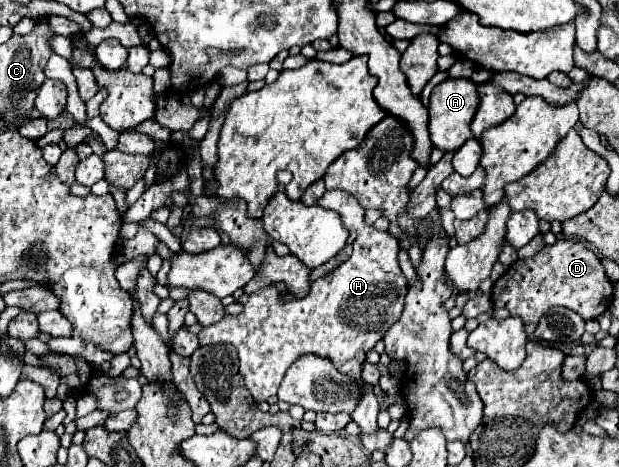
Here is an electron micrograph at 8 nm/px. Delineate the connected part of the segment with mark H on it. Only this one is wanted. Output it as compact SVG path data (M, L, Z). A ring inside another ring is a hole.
M326 191L320 205L334 209L342 225L356 233L352 257L326 277L316 279L306 299L282 303L276 287L262 287L250 295L244 313L228 315L220 323L204 327L198 335L200 345L232 343L238 349L240 374L254 401L266 401L276 395L288 367L308 353L328 357L338 371L360 381L366 351L400 319L408 281L398 265L398 241L390 233L364 225L362 207L344 191Z

